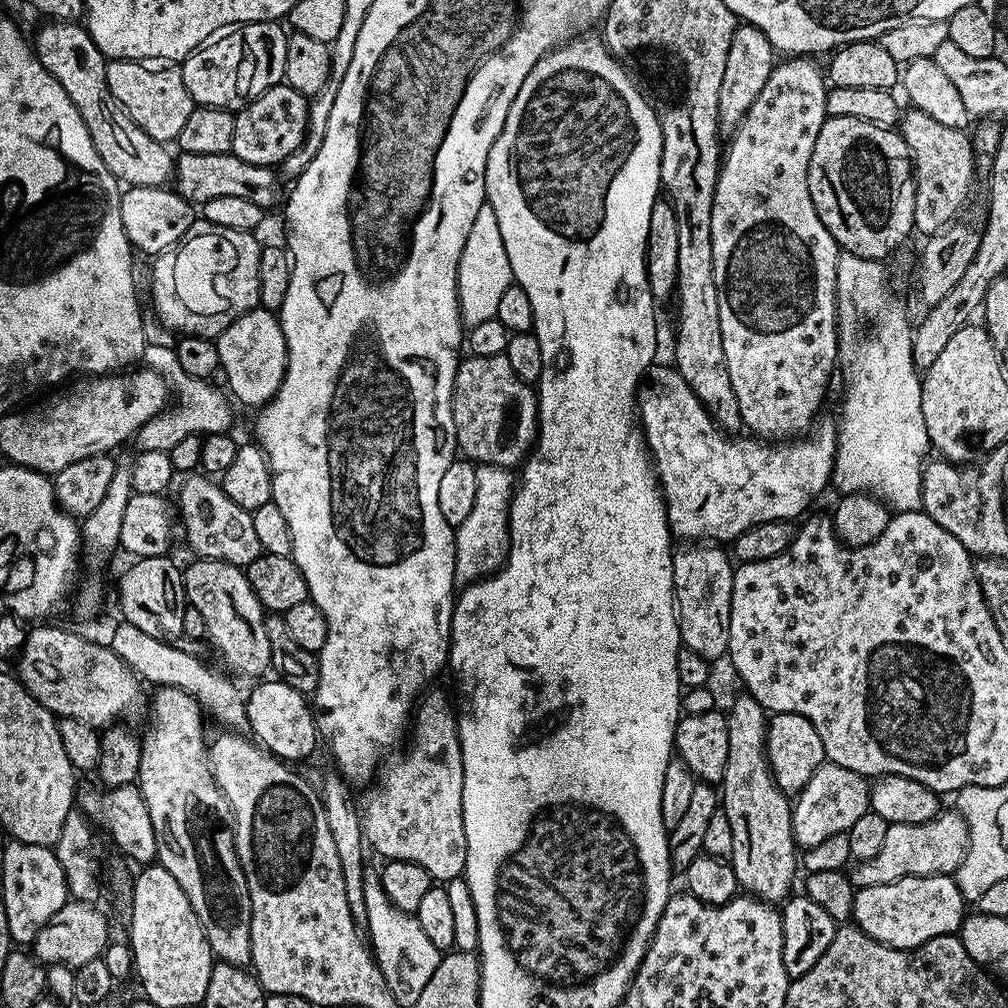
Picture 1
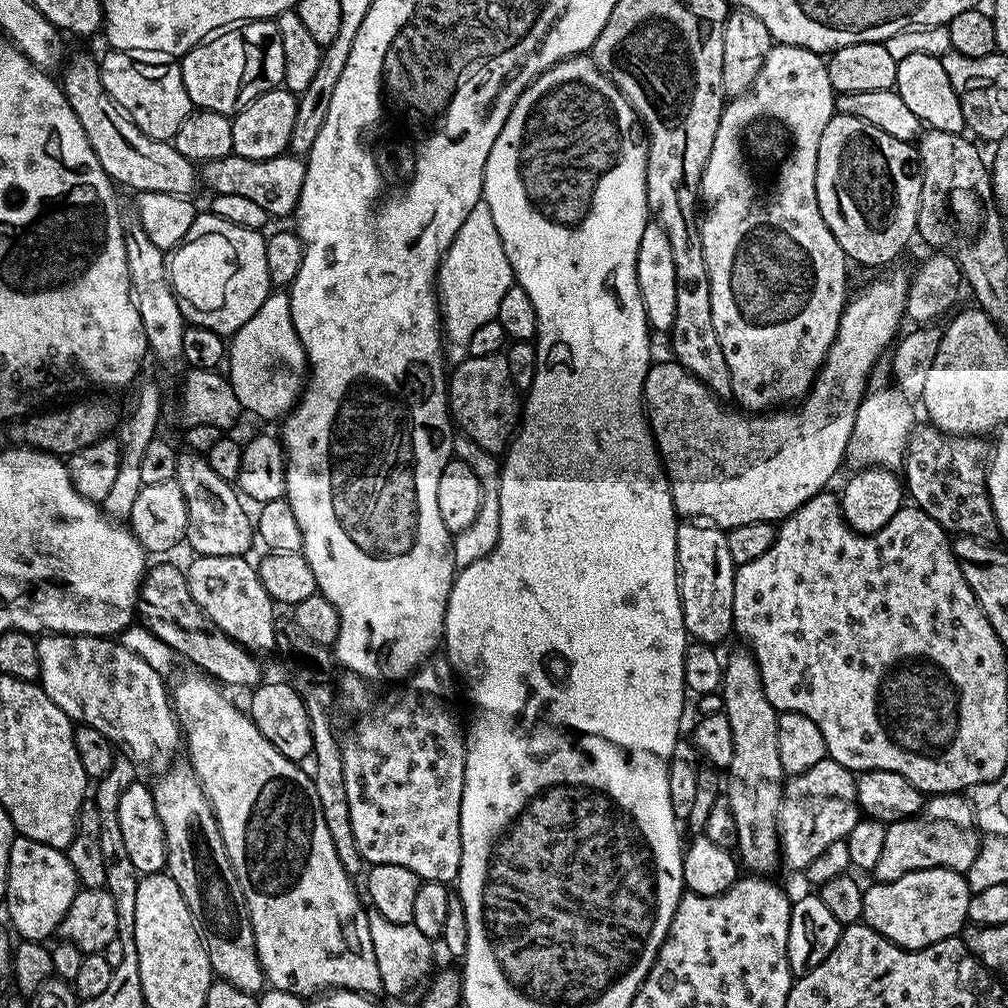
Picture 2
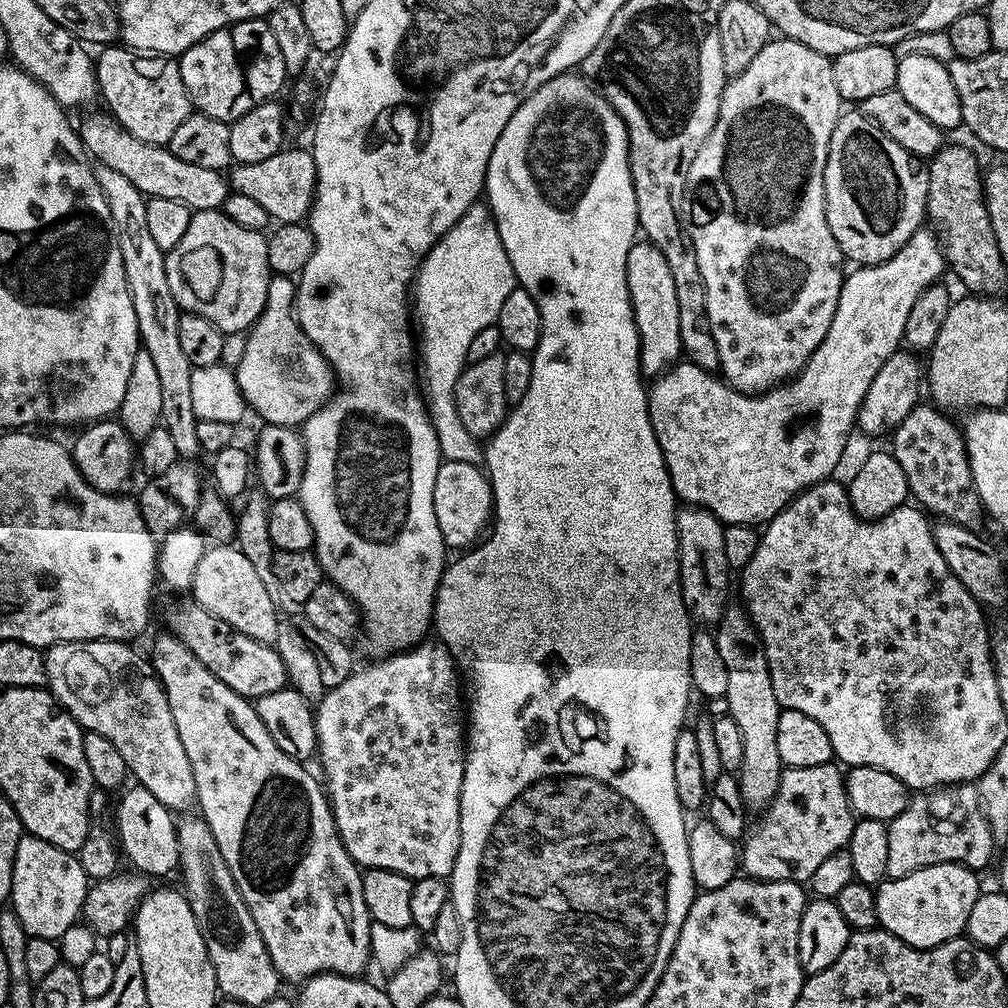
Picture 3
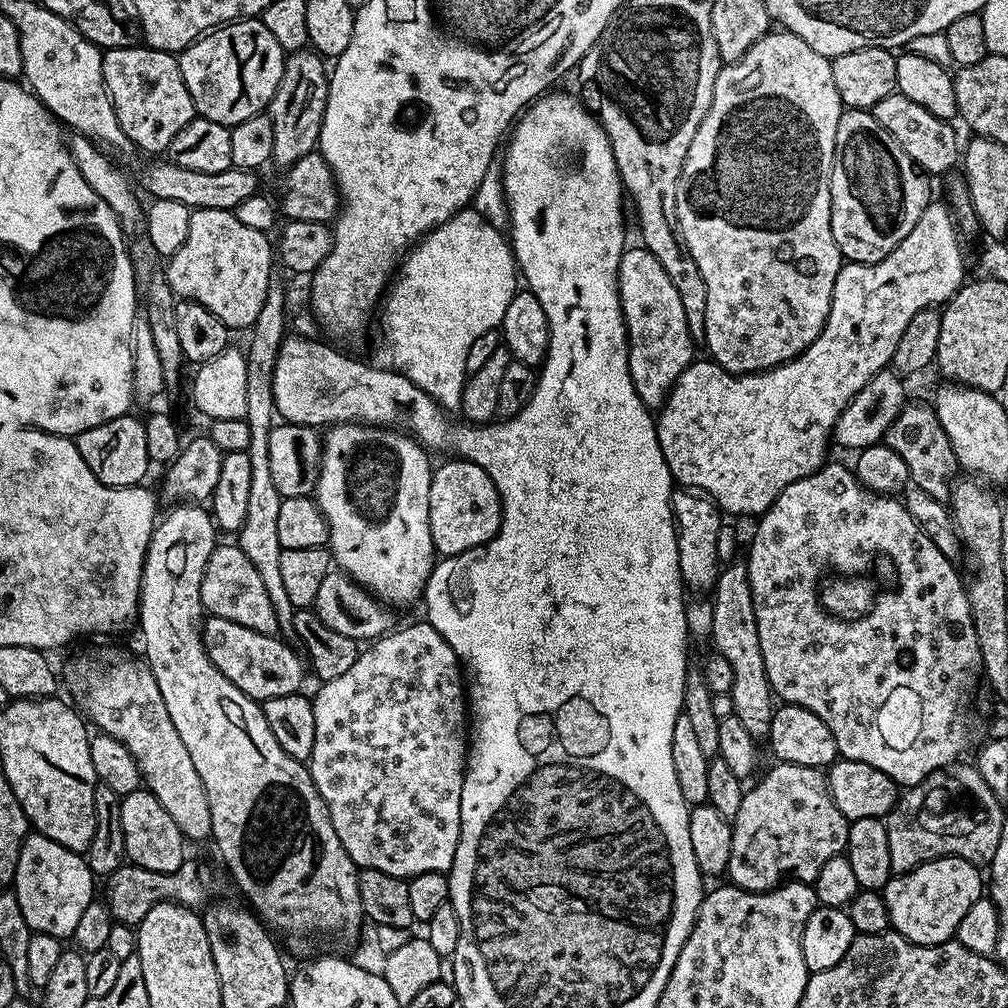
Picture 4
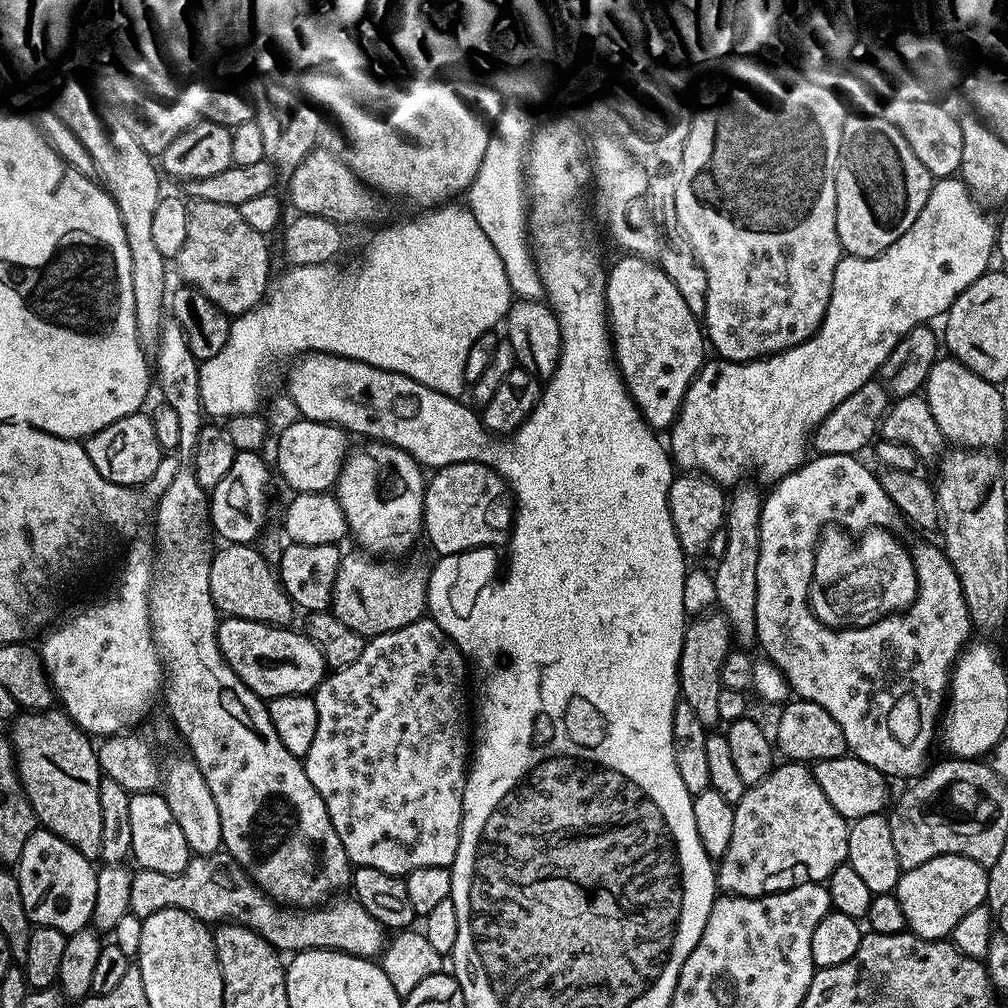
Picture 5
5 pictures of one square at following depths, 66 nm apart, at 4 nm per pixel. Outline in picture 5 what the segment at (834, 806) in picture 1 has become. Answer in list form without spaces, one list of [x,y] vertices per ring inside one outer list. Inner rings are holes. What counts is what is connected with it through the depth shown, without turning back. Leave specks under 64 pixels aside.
[[[780,762],[773,767],[772,772],[762,782],[745,787],[742,798],[734,805],[734,834],[730,834],[730,846],[726,846],[726,854],[718,862],[718,888],[721,893],[734,896],[762,896],[770,892],[785,892],[799,884],[818,884],[827,881],[830,874],[838,865],[845,863],[848,858],[848,829],[849,821],[845,820],[834,806],[830,806],[830,798],[822,794],[822,786],[814,778],[811,767],[804,762]]]

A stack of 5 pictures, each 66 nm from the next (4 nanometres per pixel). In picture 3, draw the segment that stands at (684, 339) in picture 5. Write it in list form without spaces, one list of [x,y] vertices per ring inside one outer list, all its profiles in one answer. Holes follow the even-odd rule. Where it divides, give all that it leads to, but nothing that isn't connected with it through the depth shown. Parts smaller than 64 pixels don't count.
[[[647,238],[637,239],[630,246],[626,258],[626,282],[634,310],[634,322],[640,335],[640,370],[645,377],[655,378],[668,371],[681,359],[678,334],[678,297],[674,290],[674,277],[662,250]]]

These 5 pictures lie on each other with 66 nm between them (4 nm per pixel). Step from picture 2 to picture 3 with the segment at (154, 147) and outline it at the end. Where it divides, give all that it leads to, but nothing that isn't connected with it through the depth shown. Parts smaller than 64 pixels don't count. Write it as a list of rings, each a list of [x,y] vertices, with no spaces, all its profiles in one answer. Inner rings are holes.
[[[101,110],[85,118],[78,124],[80,141],[84,143],[89,157],[96,164],[110,166],[118,170],[128,181],[134,182],[138,190],[148,198],[170,198],[182,202],[193,212],[215,212],[223,209],[230,194],[228,177],[221,170],[206,170],[206,166],[194,166],[191,162],[182,162],[167,147],[134,138],[107,111]]]

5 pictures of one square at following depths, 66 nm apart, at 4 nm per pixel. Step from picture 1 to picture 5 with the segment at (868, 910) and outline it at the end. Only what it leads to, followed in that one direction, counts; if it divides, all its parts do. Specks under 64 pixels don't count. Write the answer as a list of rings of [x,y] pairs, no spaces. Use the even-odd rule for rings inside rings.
[[[939,856],[930,858],[930,862],[922,862],[922,866],[901,871],[900,880],[896,884],[895,898],[904,915],[907,931],[923,940],[943,940],[951,937],[954,926],[965,914],[970,914],[978,905],[988,899],[988,869],[983,868],[965,856]]]

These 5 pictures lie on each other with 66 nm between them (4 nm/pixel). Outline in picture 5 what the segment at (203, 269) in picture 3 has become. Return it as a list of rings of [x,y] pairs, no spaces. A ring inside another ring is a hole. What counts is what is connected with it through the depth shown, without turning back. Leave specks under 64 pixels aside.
[[[198,200],[188,204],[186,242],[174,257],[185,285],[202,290],[229,318],[249,312],[265,299],[270,287],[269,241],[242,219],[239,208]]]

